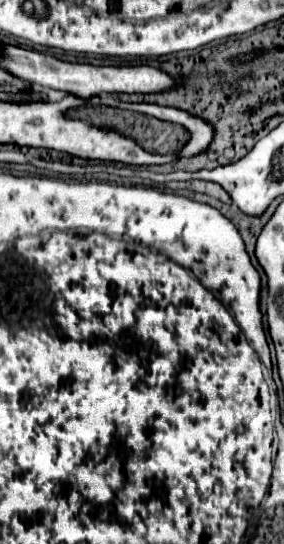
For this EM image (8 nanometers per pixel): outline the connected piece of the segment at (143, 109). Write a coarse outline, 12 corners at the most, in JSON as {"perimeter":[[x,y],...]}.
{"perimeter":[[111,96],[103,106],[121,106],[185,126],[191,134],[185,158],[207,152],[215,130],[207,120],[185,110],[157,104],[125,104]]}

